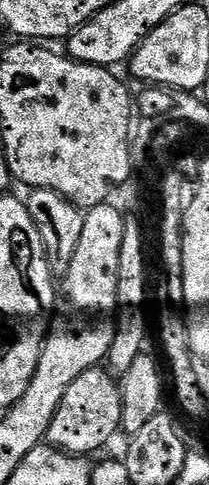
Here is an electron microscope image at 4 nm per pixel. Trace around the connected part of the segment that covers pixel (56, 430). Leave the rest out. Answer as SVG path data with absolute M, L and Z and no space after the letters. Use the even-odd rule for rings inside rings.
M97 367L88 369L70 387L66 387L66 395L62 395L62 403L58 403L58 411L52 420L52 426L48 428L47 444L64 454L92 455L95 449L100 449L115 433L121 432L120 420L122 419L122 395L121 386L117 378L107 368Z

